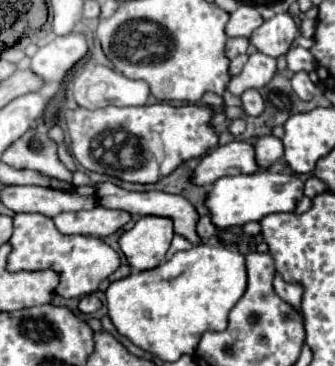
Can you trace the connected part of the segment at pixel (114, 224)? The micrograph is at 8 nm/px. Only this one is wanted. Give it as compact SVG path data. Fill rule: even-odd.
M95 207L89 211L75 211L75 213L59 213L53 217L55 227L65 235L93 235L93 237L107 237L119 231L125 223L131 221L129 213L119 209L103 209Z

